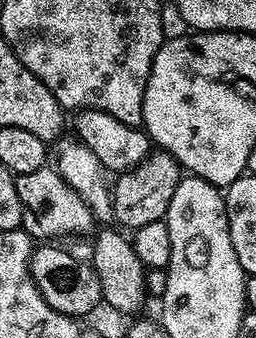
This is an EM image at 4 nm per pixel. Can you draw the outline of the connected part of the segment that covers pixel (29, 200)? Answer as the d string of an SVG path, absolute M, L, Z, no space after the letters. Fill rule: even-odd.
M55 168L16 175L18 200L22 200L22 228L36 240L60 240L63 234L84 234L94 225L90 207L68 186Z

